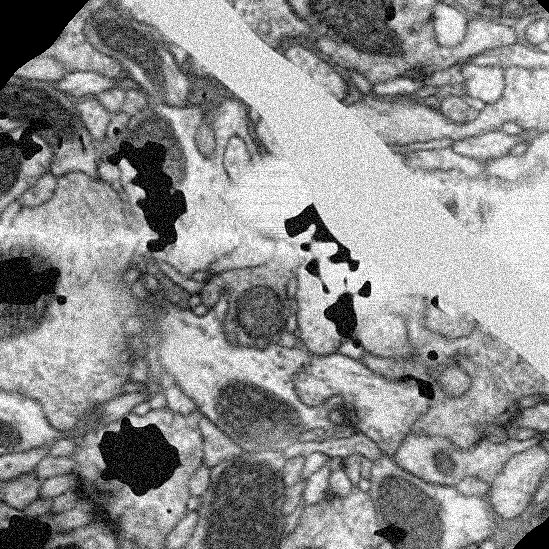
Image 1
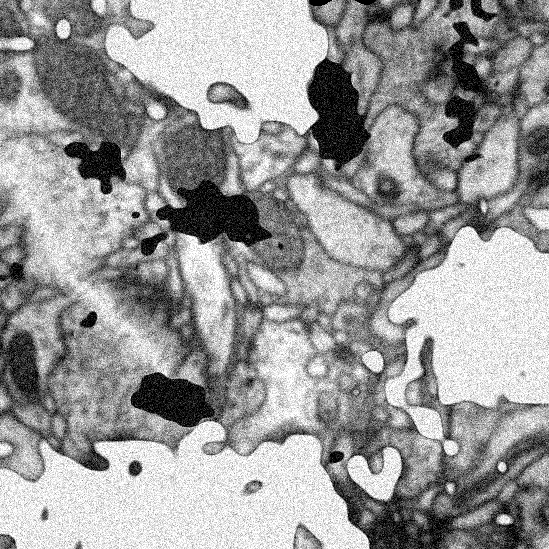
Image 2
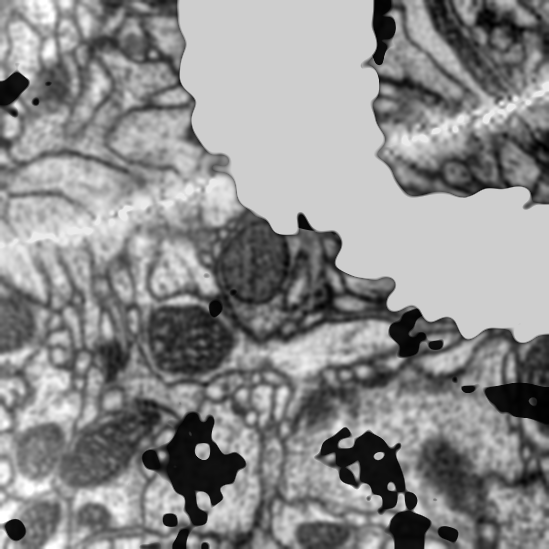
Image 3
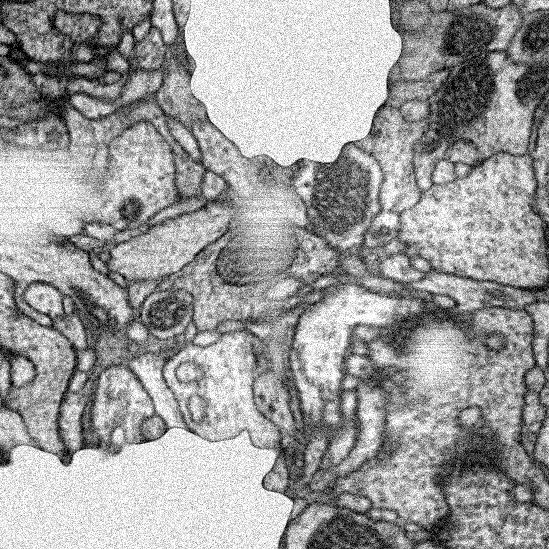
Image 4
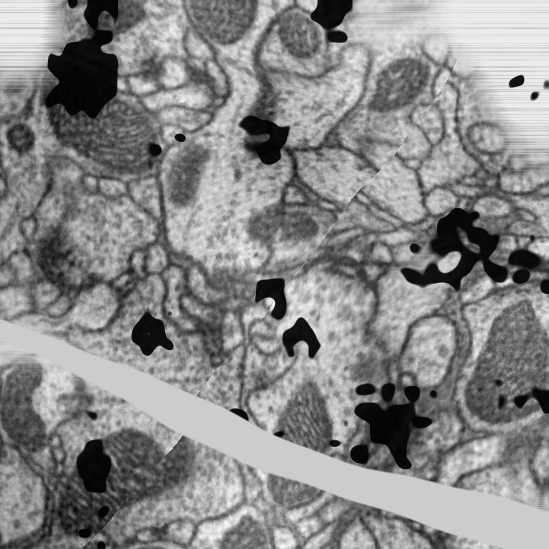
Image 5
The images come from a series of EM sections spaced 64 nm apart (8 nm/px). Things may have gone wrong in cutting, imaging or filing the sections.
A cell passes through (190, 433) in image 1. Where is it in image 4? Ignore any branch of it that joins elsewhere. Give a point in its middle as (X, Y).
(485, 228)

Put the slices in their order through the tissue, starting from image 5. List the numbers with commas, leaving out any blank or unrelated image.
5, 1, 2, 3, 4

